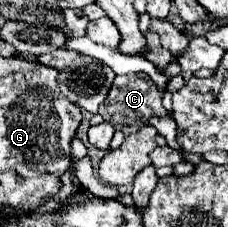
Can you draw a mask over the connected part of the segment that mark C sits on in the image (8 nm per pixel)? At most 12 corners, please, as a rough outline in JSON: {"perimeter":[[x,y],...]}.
{"perimeter":[[144,73],[116,77],[98,113],[124,135],[166,115]]}

